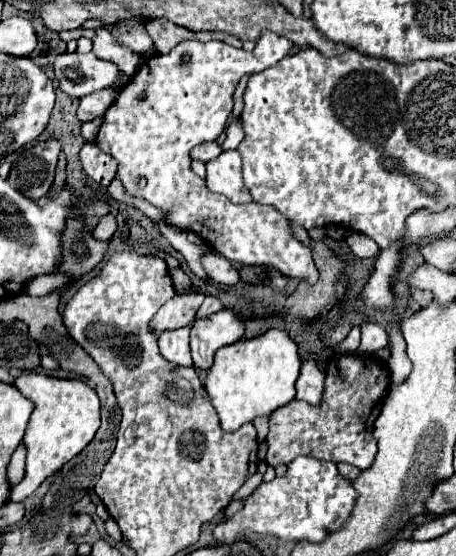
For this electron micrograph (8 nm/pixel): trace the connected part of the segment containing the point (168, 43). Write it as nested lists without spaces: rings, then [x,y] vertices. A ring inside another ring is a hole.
[[[151,19],[145,23],[145,29],[147,29],[147,35],[153,39],[155,47],[159,49],[159,53],[169,53],[169,49],[173,49],[177,43],[185,41],[185,39],[197,39],[197,41],[211,41],[211,39],[221,39],[225,43],[236,47],[242,48],[243,42],[239,41],[237,37],[233,35],[225,35],[225,33],[195,33],[195,31],[189,31],[185,27],[179,27],[179,25],[173,25],[171,21],[165,21],[165,19]]]

